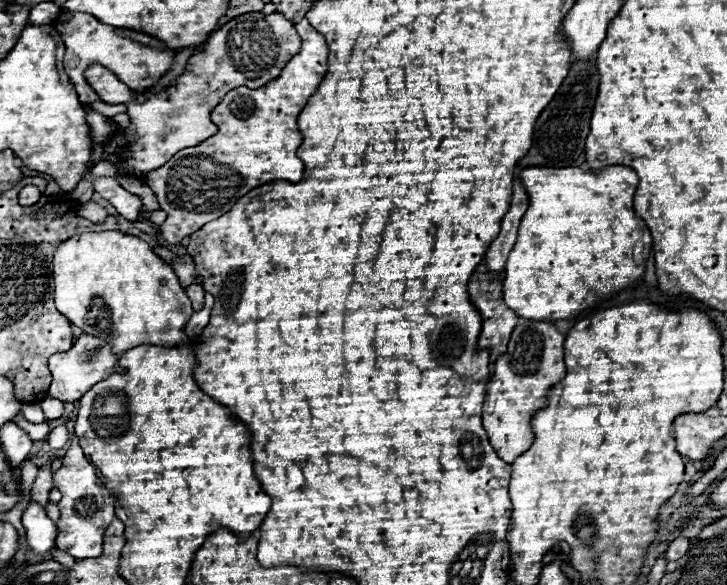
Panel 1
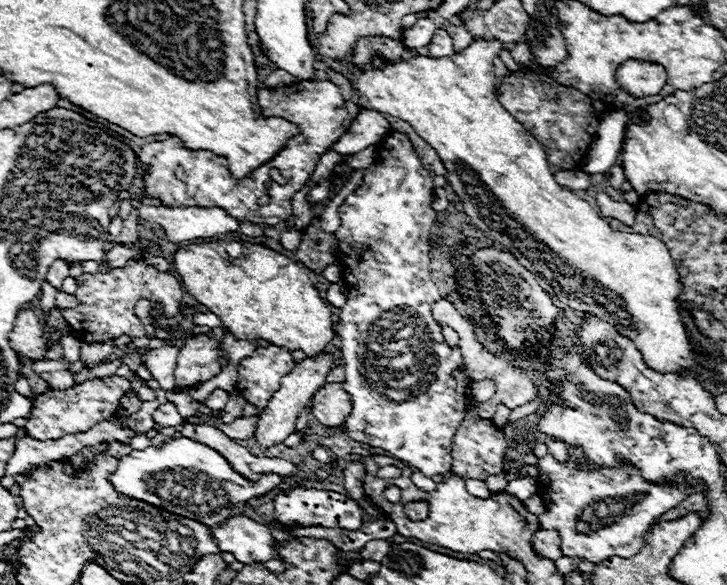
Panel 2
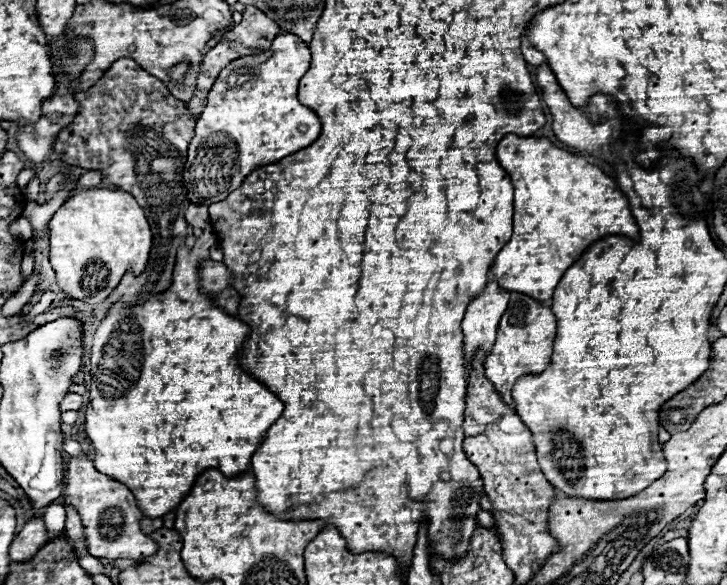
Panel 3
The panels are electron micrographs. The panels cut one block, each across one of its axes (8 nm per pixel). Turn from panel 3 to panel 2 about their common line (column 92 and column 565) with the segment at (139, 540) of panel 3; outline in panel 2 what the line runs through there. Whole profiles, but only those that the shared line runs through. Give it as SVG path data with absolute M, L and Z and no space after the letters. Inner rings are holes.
M546 454L544 458L538 460L538 490L544 502L546 512L538 516L538 522L544 530L556 528L560 536L560 552L570 558L582 558L590 560L594 564L610 558L610 556L620 556L628 558L634 556L644 542L644 532L652 528L652 520L664 514L666 510L678 506L690 492L692 488L686 488L684 484L676 486L666 486L666 484L648 484L642 480L640 472L632 466L620 466L620 468L600 468L600 470L588 470L588 472L578 472L570 464L558 462L552 454Z

